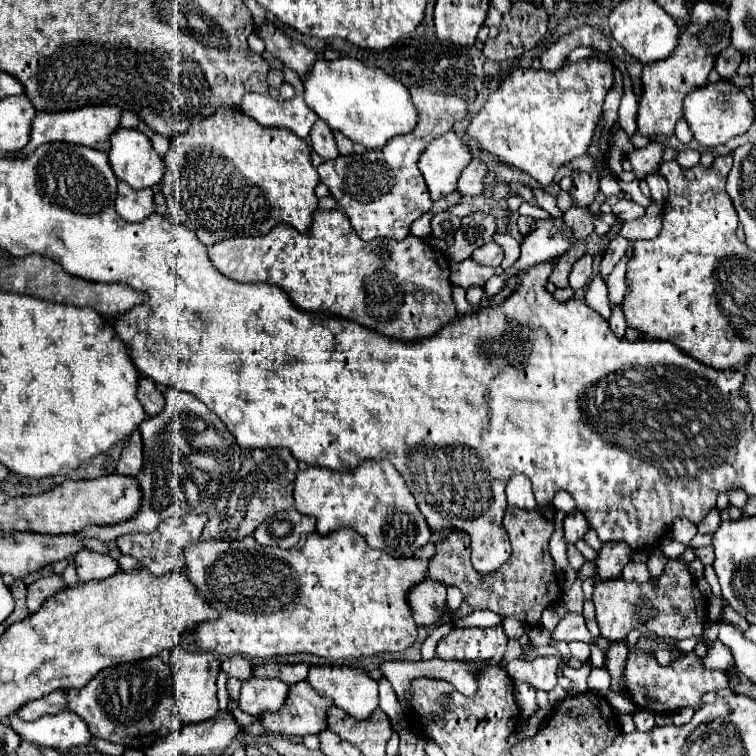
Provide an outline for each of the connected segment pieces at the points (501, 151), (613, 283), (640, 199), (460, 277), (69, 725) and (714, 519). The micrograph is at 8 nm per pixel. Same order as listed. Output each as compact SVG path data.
M598 57L568 63L558 71L516 69L506 77L506 81L496 91L490 93L482 111L472 119L468 135L476 139L480 147L486 153L494 155L498 161L526 171L542 187L548 187L558 167L588 153L594 131L598 127L598 119L602 115L604 97L612 89L612 85L614 85L614 67Z
M630 245L630 247L626 249L626 255L618 261L618 265L614 267L614 271L610 273L610 277L608 277L608 281L606 281L608 293L610 293L610 303L612 303L612 305L622 303L622 299L624 299L624 295L626 295L624 275L626 275L626 265L628 265L628 261L632 259L632 255L634 255L634 247Z
M617 177L615 178L619 183L619 186L623 192L629 194L632 197L632 200L638 203L640 206L646 208L650 204L651 200L645 197L639 187L639 182L637 179L634 179L632 182L623 182Z
M466 259L462 263L456 263L450 267L452 269L452 283L454 285L460 285L464 289L476 285L476 287L484 287L484 283L494 275L494 269L492 267L484 267L484 265L478 265L474 263L472 259Z
M68 709L58 715L44 715L28 723L12 715L10 725L22 739L36 743L36 745L60 749L60 751L88 745L92 739L88 725L76 713Z
M712 509L700 523L698 523L698 533L714 533L720 527L720 513L718 509Z

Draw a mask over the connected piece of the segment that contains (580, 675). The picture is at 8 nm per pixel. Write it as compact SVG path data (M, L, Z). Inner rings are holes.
M586 661L584 667L580 667L580 669L564 669L564 677L570 679L570 689L568 689L570 695L584 693L584 691L588 689L588 687L586 687L586 679L588 679L588 675L590 675L590 669L592 669L590 661Z

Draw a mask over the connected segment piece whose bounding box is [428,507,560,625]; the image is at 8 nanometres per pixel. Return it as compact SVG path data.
M508 507L504 521L506 533L510 535L512 555L500 571L482 577L476 575L470 563L470 535L466 531L450 531L442 541L436 543L436 551L430 557L430 571L428 577L434 581L444 583L446 587L458 587L464 595L462 605L456 613L446 613L446 617L462 619L478 609L490 609L504 617L514 617L520 623L536 625L540 623L540 615L546 607L560 601L556 597L560 585L554 571L554 563L548 551L550 535L554 533L554 523L548 521L540 511L524 511L518 507Z

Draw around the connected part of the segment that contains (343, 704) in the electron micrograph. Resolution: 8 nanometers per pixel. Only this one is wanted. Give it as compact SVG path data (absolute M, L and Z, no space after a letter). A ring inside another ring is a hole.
M314 663L310 665L308 679L306 679L322 697L332 699L340 709L344 709L348 715L352 715L358 721L364 721L370 717L370 713L378 707L378 685L376 681L366 675L366 671L358 667L348 667L342 663Z

